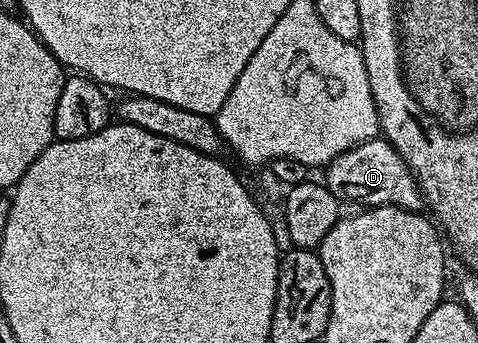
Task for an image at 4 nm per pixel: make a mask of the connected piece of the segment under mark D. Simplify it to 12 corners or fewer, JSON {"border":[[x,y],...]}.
{"border":[[377,137],[326,168],[339,201],[420,211],[424,195]]}

